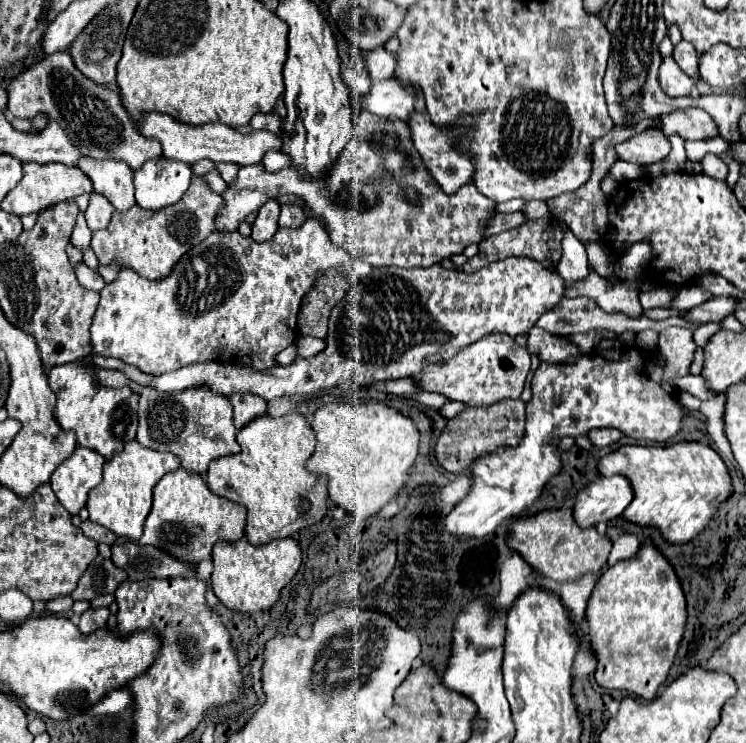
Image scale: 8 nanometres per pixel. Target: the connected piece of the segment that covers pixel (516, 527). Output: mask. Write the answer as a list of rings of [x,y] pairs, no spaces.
[[[570,508],[544,510],[538,514],[514,520],[510,524],[510,534],[506,538],[506,544],[510,550],[518,552],[536,574],[548,576],[556,582],[574,580],[588,572],[594,572],[594,574],[602,572],[612,548],[610,540],[606,536],[600,536],[596,528],[580,530]]]

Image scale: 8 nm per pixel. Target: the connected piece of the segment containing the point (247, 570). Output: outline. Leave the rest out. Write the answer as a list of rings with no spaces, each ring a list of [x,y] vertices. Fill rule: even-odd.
[[[242,538],[236,544],[216,544],[212,562],[214,572],[210,584],[216,598],[230,610],[254,614],[266,612],[278,602],[280,590],[294,578],[300,568],[302,552],[296,538],[272,540],[266,546],[252,546],[246,538]]]

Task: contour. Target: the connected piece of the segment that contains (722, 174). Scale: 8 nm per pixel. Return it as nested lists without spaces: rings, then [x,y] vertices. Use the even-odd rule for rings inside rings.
[[[708,154],[702,160],[702,168],[704,168],[706,176],[712,176],[716,180],[726,180],[726,176],[728,176],[728,166],[714,154]]]

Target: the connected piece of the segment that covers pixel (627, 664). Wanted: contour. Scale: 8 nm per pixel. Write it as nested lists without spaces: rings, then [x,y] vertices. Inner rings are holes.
[[[646,542],[632,560],[602,572],[584,614],[598,662],[596,684],[652,700],[668,676],[686,624],[686,598],[668,560]]]

